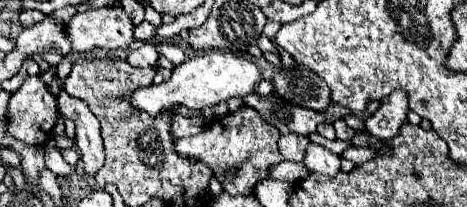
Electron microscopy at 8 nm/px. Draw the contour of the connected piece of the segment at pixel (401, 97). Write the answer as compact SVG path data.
M396 89L392 95L380 101L376 113L372 113L366 121L366 133L378 139L392 139L400 131L400 125L406 121L408 111L408 95L402 89Z

